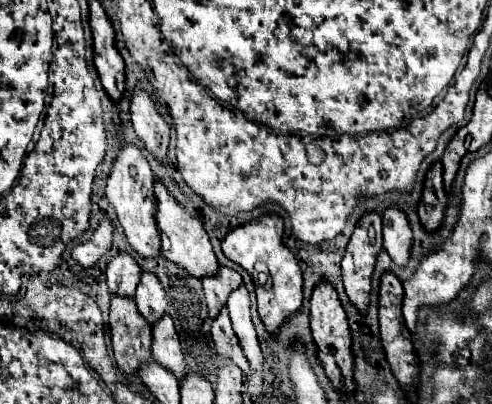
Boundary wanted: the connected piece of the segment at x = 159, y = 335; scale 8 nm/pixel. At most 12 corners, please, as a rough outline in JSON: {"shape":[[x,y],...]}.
{"shape":[[170,314],[152,326],[152,358],[176,378],[186,370]]}

